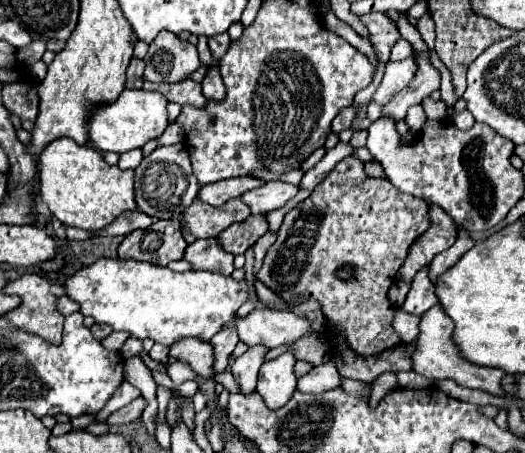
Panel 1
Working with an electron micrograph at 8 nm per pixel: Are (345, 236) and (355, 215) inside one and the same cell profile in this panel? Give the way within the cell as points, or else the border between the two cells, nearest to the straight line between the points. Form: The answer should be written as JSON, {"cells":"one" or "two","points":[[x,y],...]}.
{"cells":"one","points":[[351,226]]}

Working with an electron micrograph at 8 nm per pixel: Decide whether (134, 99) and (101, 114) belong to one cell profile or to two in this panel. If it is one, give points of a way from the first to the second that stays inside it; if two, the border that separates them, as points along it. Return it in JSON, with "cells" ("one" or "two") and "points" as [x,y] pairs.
{"cells":"one","points":[[120,112]]}

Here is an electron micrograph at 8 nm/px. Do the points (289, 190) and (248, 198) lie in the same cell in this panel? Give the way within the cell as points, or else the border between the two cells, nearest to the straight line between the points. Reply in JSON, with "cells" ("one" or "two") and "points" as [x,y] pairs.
{"cells":"one","points":[[280,197]]}

